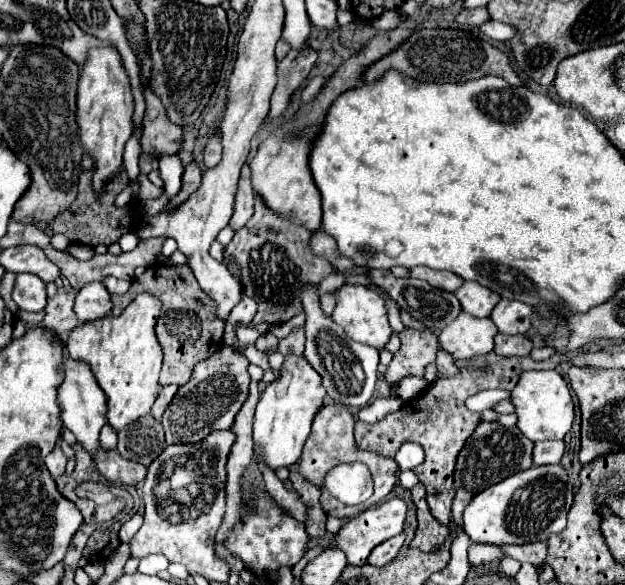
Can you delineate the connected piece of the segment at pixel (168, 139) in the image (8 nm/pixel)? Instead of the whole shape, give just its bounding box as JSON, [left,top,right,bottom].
[142,86,182,156]

